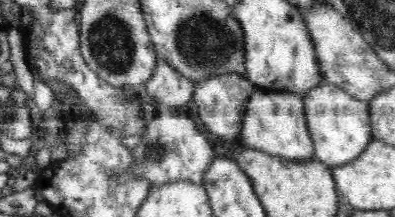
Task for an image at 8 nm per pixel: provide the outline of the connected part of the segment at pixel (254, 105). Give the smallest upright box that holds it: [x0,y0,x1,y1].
[240,86,314,158]

